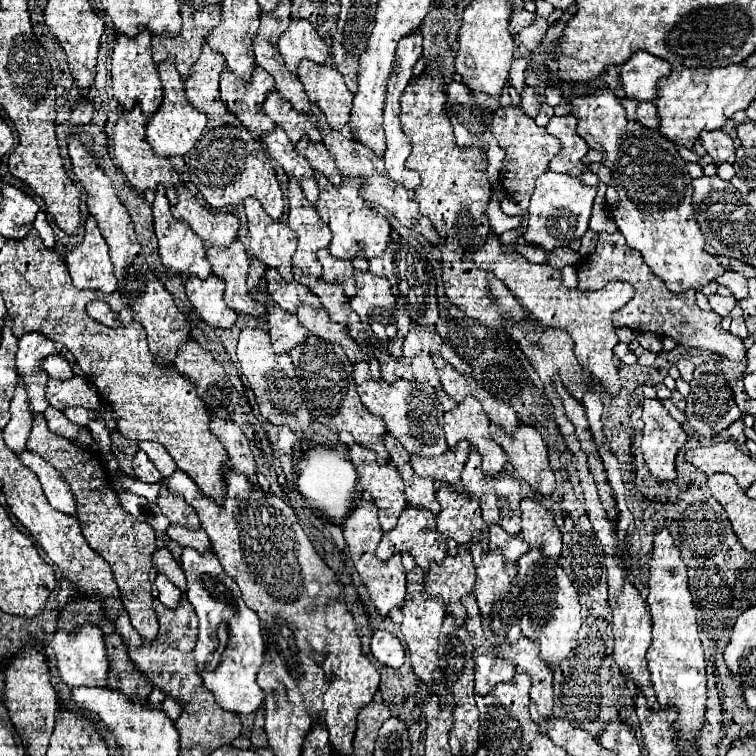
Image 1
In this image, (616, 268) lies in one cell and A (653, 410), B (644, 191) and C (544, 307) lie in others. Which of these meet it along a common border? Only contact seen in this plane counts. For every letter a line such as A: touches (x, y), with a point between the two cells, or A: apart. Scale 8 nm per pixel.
A: apart
B: touches (650, 267)
C: touches (606, 285)

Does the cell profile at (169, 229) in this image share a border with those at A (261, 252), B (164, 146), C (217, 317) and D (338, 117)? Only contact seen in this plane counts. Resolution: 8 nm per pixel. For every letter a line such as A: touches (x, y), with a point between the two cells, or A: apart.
A: apart
B: apart
C: touches (199, 276)
D: apart

